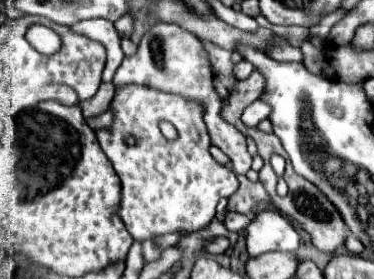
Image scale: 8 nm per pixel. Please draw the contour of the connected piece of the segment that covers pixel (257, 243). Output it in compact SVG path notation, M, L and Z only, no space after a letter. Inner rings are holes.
M263 211L247 227L247 251L251 257L269 251L297 251L299 233L279 211Z

